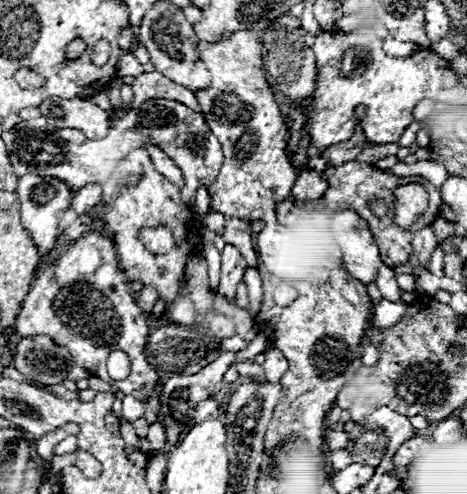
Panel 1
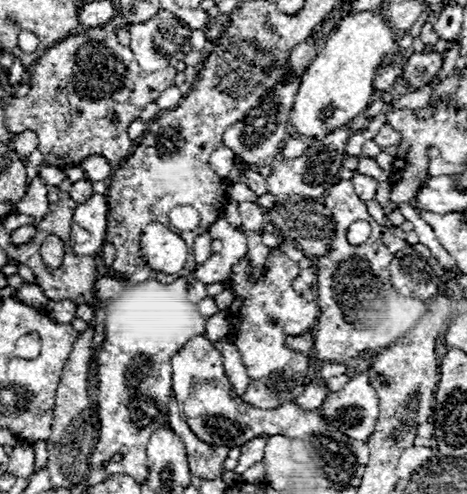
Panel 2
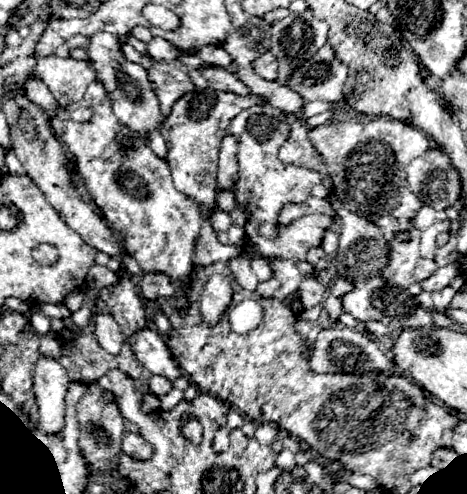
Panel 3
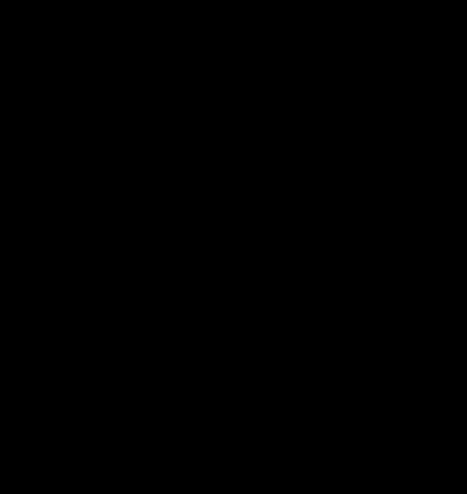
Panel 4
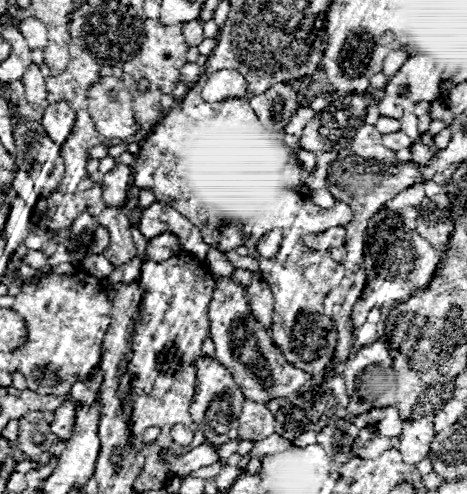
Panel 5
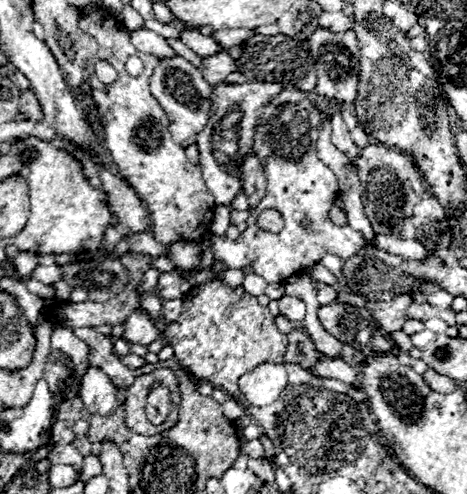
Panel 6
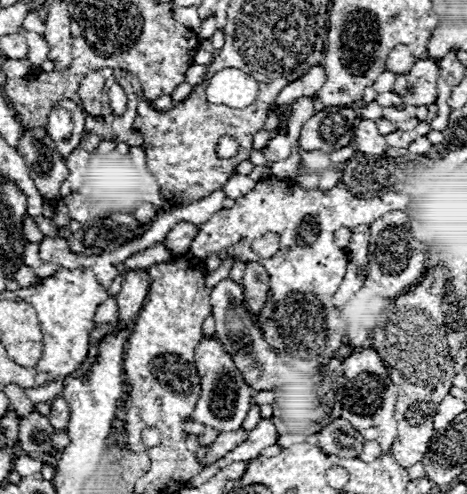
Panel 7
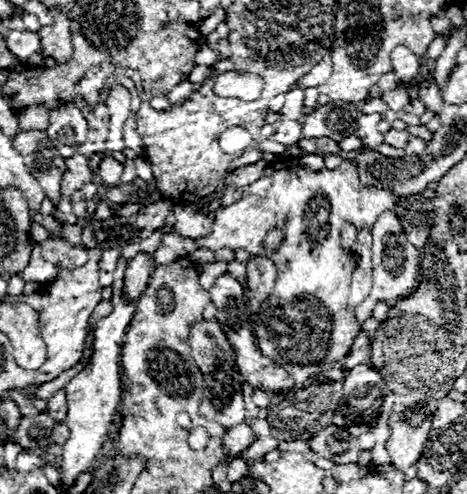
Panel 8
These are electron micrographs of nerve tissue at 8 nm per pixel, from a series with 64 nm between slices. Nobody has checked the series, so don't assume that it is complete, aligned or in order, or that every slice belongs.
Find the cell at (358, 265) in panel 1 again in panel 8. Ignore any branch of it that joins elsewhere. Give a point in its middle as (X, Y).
(111, 170)

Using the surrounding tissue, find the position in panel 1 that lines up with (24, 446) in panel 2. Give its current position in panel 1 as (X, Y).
(328, 29)

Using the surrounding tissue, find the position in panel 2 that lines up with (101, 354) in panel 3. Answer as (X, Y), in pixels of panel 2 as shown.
(38, 237)

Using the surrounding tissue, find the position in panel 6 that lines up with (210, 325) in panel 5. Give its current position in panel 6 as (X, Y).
(199, 165)

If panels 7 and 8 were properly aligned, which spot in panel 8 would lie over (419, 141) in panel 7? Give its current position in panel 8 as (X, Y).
(414, 141)

